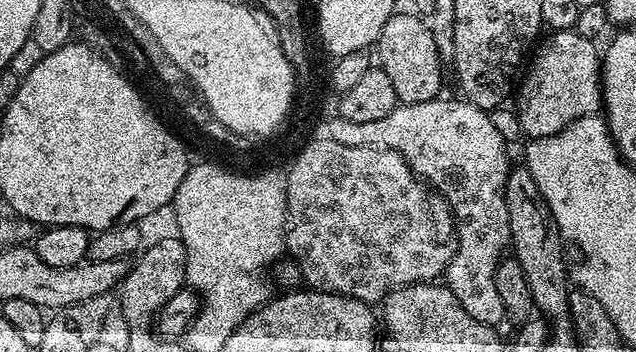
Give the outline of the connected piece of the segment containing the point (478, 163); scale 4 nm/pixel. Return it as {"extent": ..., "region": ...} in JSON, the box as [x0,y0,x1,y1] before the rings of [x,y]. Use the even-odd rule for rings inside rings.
{"extent":[325,99,512,327],"region":[[[435,99],[411,105],[398,103],[390,114],[371,122],[353,122],[351,119],[334,115],[326,125],[325,136],[336,143],[345,143],[347,147],[372,147],[396,151],[419,178],[427,177],[446,196],[446,201],[454,212],[454,221],[458,224],[458,246],[456,244],[453,246],[450,262],[446,264],[445,284],[452,291],[452,295],[460,299],[460,307],[464,307],[464,311],[468,311],[472,319],[485,325],[498,327],[504,321],[504,303],[500,303],[500,294],[496,291],[494,276],[499,261],[503,260],[510,245],[506,180],[512,162],[506,154],[506,141],[502,138],[505,137],[503,130],[494,126],[487,110],[471,105],[465,99],[442,100]]]}

